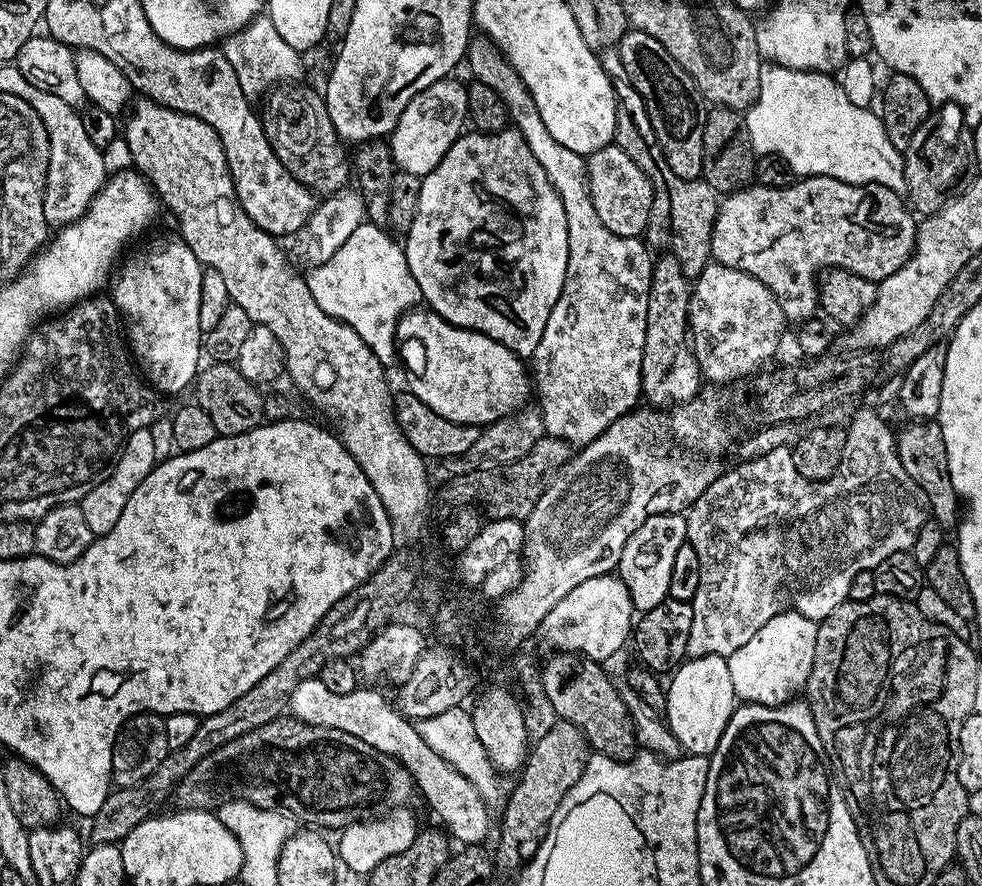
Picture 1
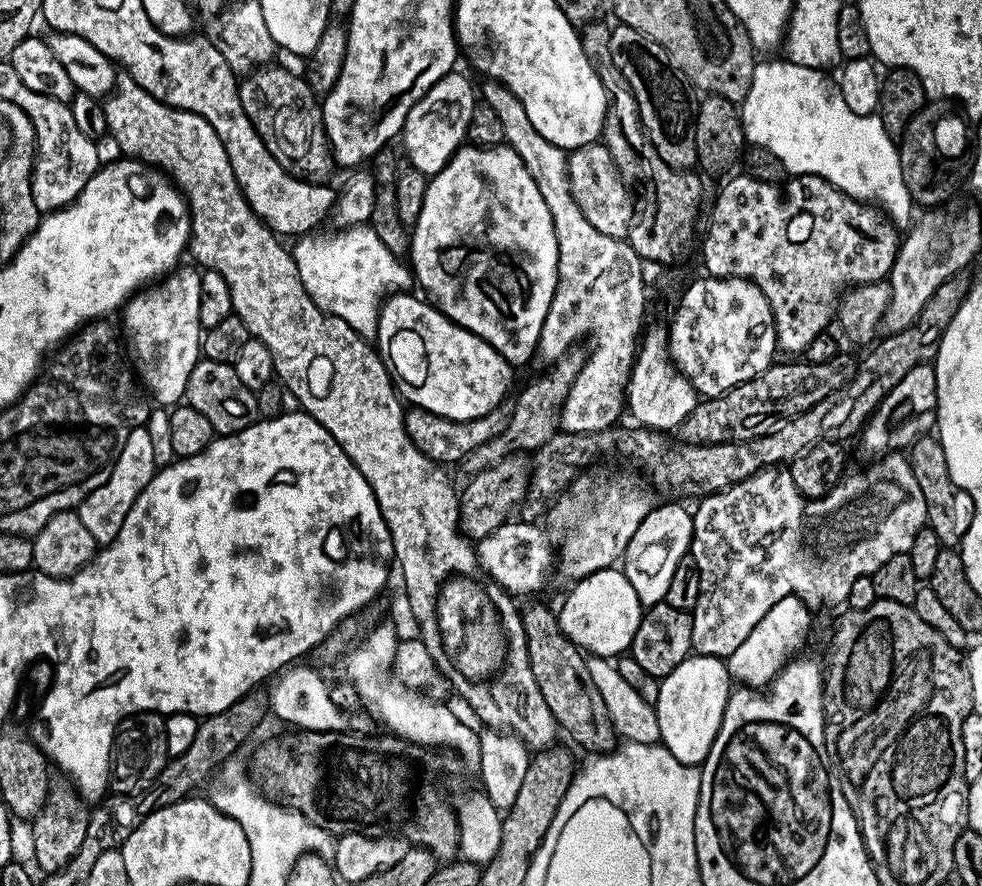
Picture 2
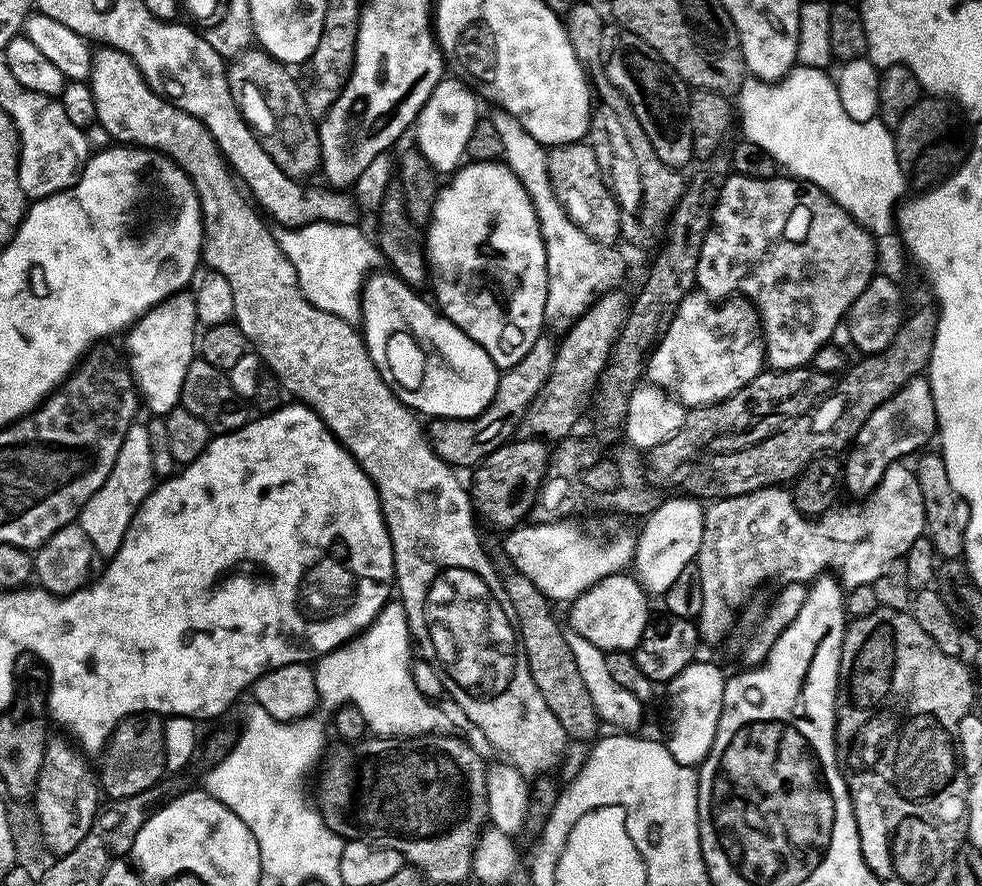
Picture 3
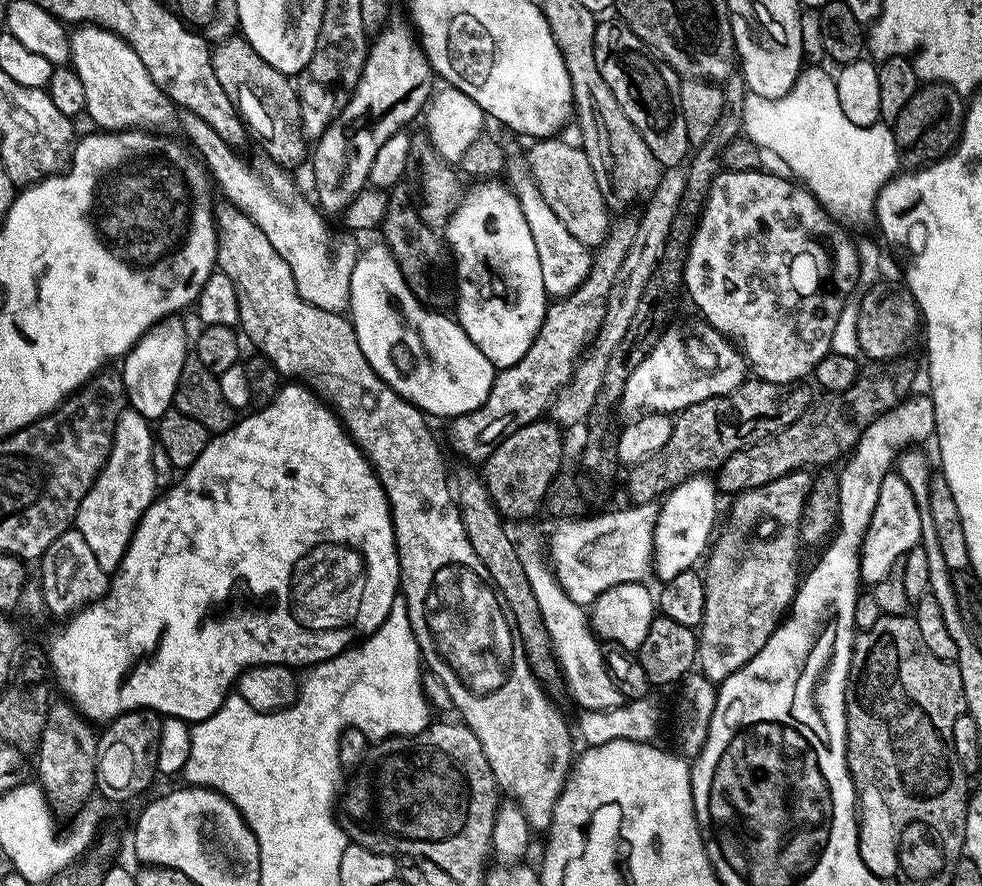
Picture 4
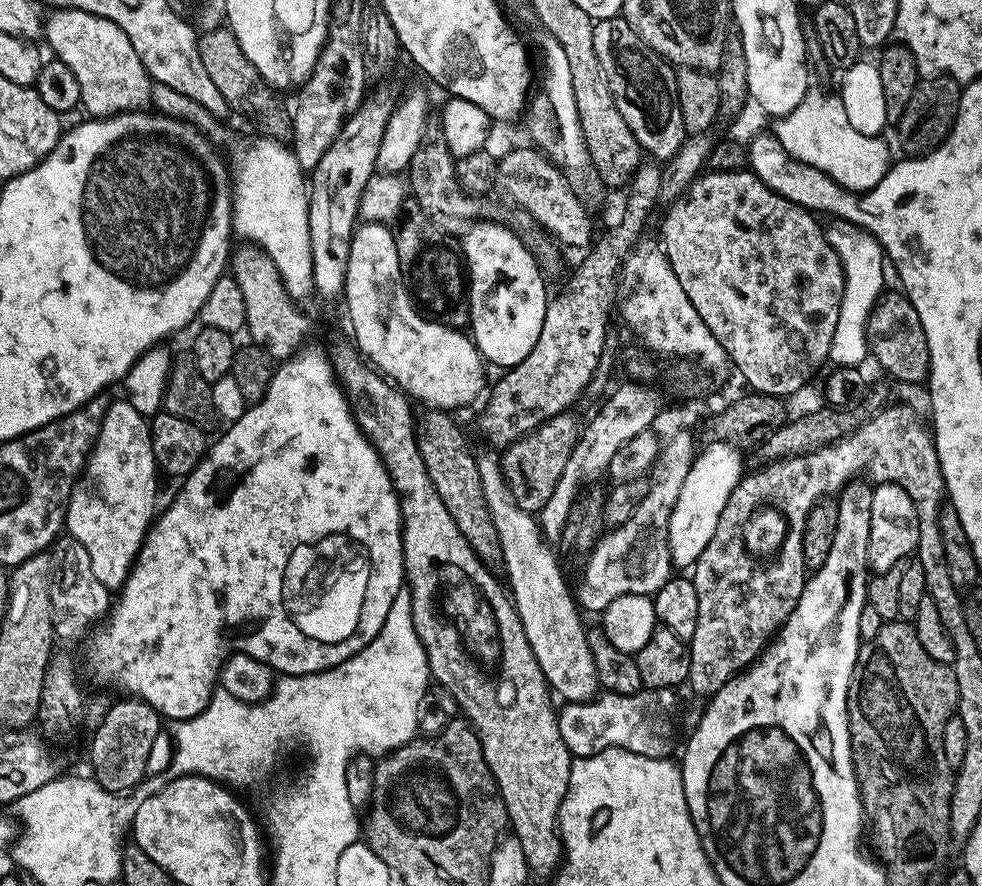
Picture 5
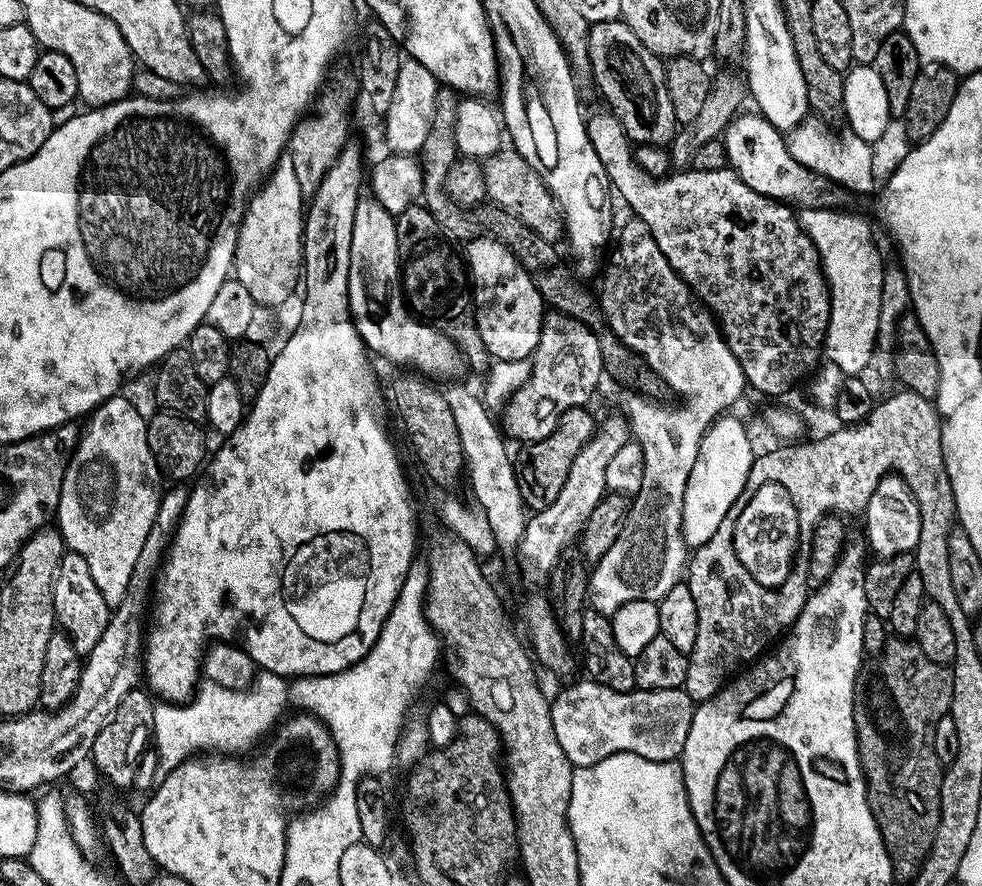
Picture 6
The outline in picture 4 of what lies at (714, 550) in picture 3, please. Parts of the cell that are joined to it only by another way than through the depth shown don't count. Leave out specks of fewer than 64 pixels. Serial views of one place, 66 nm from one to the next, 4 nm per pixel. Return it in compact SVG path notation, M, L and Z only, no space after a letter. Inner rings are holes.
M890 474L882 482L882 494L878 494L878 506L874 506L874 518L864 535L864 544L860 547L860 579L871 586L882 582L892 568L903 561L910 549L921 543L922 518L920 508L910 486L898 474Z

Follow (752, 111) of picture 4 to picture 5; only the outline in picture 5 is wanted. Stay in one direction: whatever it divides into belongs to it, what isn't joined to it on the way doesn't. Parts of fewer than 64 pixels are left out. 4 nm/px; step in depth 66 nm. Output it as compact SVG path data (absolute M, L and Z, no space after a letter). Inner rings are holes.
M809 89L803 101L790 110L790 114L779 117L775 124L774 135L794 159L822 170L849 192L869 192L888 173L890 159L883 139L858 134L858 130L850 126L850 118L846 118L845 106L839 95Z

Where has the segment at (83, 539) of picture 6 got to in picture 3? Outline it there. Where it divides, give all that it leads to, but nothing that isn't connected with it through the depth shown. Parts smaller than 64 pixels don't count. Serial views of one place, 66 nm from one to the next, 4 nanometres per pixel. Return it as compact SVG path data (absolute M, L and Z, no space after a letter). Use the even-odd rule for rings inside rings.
M133 422L130 430L126 430L126 438L122 442L122 450L118 450L118 458L114 458L110 478L102 482L102 486L90 498L90 502L86 502L78 517L79 526L86 530L86 538L90 538L92 548L104 558L111 558L122 546L138 506L142 506L154 487L152 475L156 468L152 465L152 436L147 426L140 423Z

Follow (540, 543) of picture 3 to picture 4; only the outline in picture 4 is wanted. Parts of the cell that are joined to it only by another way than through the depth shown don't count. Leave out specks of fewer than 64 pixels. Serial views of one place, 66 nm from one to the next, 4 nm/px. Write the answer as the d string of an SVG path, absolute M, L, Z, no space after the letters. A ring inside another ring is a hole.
M655 503L627 507L590 520L568 518L558 523L552 536L552 550L550 546L550 564L562 590L574 602L590 606L614 586L638 584L653 575L652 543L660 509Z

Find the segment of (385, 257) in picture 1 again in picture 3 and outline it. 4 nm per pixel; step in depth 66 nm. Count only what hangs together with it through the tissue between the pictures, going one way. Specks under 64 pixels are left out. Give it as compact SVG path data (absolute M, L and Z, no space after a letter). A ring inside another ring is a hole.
M323 220L301 228L281 227L276 232L276 240L282 254L290 258L305 298L318 310L326 310L347 324L359 325L360 294L364 291L366 274L382 260L373 237L369 233L367 236L356 224L327 224Z

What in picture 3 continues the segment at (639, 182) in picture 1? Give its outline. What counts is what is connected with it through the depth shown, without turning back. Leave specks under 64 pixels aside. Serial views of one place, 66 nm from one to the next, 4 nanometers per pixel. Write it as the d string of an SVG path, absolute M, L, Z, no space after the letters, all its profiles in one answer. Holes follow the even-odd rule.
M577 142L553 147L548 154L548 177L566 214L583 232L590 234L590 238L609 246L621 239L620 207L598 166L596 151L591 143Z

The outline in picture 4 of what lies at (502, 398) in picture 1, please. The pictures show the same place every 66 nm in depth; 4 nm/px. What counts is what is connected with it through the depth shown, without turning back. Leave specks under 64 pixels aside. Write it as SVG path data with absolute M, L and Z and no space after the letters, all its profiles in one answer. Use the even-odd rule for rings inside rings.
M376 242L357 255L356 265L350 274L347 311L350 313L352 329L356 331L358 346L362 346L362 354L366 354L366 362L370 362L372 369L403 400L410 401L421 412L429 417L451 418L478 410L478 406L486 402L496 381L497 365L492 364L486 354L482 354L479 343L467 336L451 315L426 308L420 303L420 299L406 286L402 270L398 270L398 262L394 262L383 242Z

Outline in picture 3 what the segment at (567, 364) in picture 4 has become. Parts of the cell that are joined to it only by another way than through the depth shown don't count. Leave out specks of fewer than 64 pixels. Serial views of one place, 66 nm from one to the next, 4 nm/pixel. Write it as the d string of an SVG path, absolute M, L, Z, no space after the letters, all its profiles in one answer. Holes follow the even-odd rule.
M542 334L534 342L534 346L530 346L526 358L522 358L522 362L518 362L516 367L501 371L500 381L498 382L498 390L494 394L494 398L490 402L490 406L486 406L486 410L482 410L482 414L478 414L474 418L446 418L438 416L429 419L426 424L426 435L432 443L432 448L438 453L447 464L452 465L457 470L475 469L481 460L485 460L491 452L498 450L503 444L508 443L517 435L517 428L523 420L523 416L527 412L527 408L535 400L535 396L542 390L543 384L550 378L552 367L554 366L557 352L557 345L547 340L547 335Z

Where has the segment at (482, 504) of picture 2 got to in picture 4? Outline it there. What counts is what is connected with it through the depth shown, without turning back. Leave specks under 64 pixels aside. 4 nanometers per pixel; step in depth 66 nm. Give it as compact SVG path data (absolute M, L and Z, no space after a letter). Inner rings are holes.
M552 418L530 422L510 434L483 461L482 479L494 506L505 521L528 520L539 508L545 507L553 485L561 475L560 463L564 460L562 428Z

